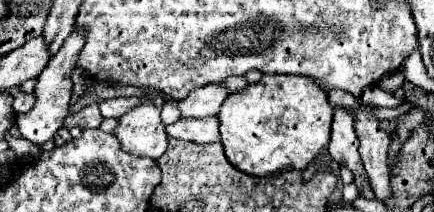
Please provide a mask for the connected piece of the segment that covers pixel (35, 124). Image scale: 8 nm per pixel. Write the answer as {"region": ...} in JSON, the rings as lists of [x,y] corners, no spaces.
{"region":[[[74,27],[74,31],[64,39],[60,51],[48,61],[46,69],[40,73],[38,83],[36,83],[36,105],[34,105],[34,109],[30,109],[28,113],[20,113],[18,119],[16,119],[16,125],[18,125],[18,129],[20,129],[20,133],[22,133],[24,139],[40,145],[40,143],[52,141],[52,137],[56,135],[56,131],[62,127],[62,121],[68,115],[70,99],[72,99],[72,81],[70,81],[70,75],[72,75],[72,71],[76,67],[80,49],[84,47],[84,41],[86,41],[84,37],[86,37],[84,27],[82,29]]]}

